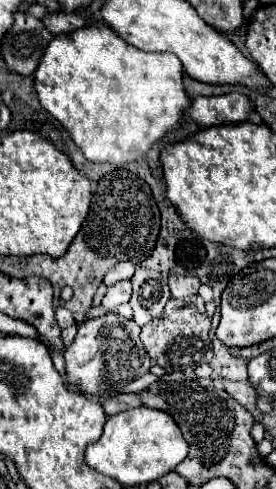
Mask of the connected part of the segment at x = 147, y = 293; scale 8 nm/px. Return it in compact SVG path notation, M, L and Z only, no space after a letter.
M137 268L131 282L133 282L133 296L129 304L133 308L133 320L139 326L145 326L161 314L163 306L169 300L167 278L157 270Z

